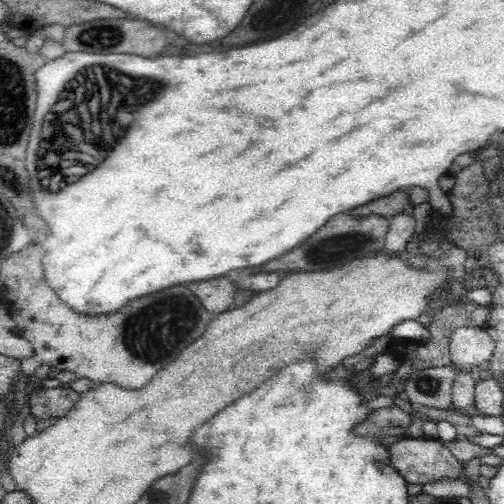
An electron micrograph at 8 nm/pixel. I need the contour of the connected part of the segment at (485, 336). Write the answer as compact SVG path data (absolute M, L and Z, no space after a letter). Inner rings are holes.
M460 327L451 332L448 356L456 371L470 373L479 364L488 362L494 349L494 341L484 328Z

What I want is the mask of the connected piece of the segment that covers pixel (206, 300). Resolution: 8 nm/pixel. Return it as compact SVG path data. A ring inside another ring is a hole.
M224 275L208 281L190 282L188 286L201 300L208 312L223 313L232 304L236 293L236 284Z

